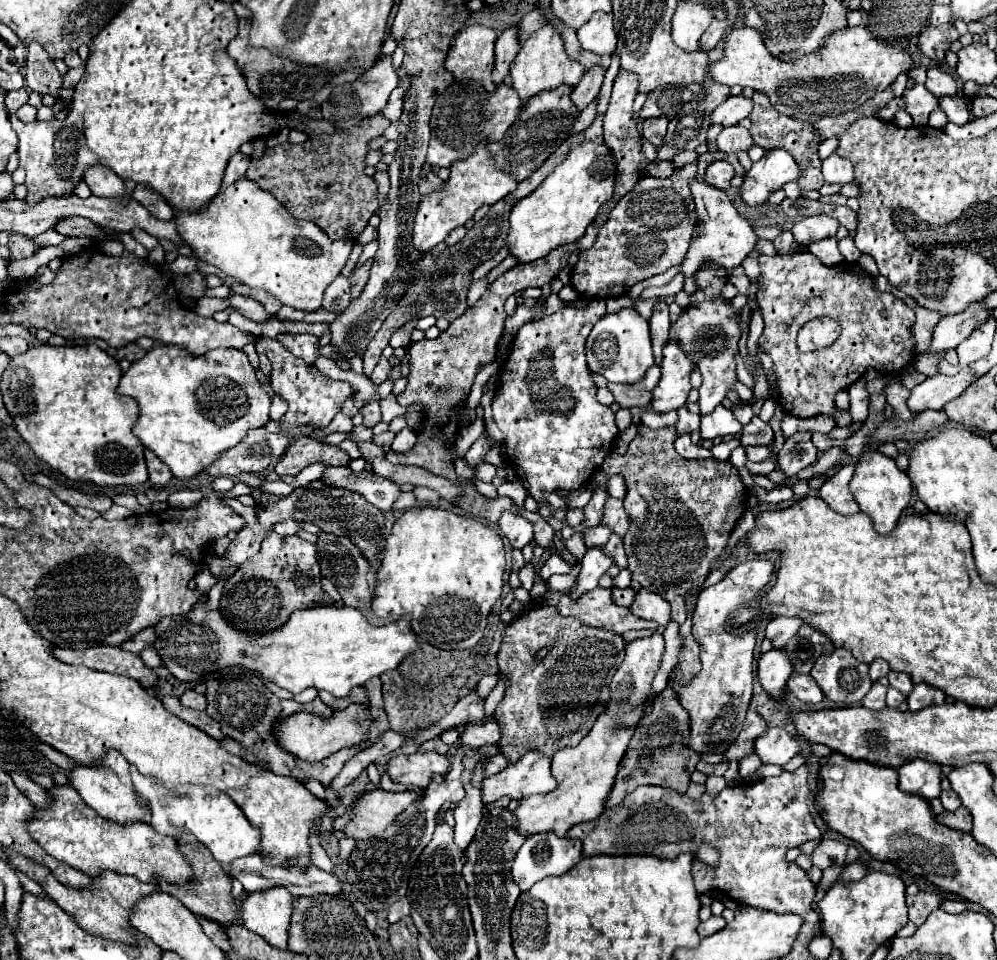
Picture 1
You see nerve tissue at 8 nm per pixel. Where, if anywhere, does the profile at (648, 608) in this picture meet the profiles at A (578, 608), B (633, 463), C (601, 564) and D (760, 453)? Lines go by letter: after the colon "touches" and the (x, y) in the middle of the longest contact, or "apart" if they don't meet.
A: touches (642, 618)
B: touches (661, 597)
C: apart
D: apart

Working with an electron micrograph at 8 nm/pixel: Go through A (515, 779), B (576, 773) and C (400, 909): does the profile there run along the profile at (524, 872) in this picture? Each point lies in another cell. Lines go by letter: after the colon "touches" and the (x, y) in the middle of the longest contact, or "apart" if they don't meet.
A: apart
B: touches (546, 831)
C: apart

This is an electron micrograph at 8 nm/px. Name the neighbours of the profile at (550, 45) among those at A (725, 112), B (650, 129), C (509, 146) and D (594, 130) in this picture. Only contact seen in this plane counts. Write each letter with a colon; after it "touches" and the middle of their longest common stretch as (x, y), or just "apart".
A: apart
B: apart
C: touches (550, 89)
D: apart

